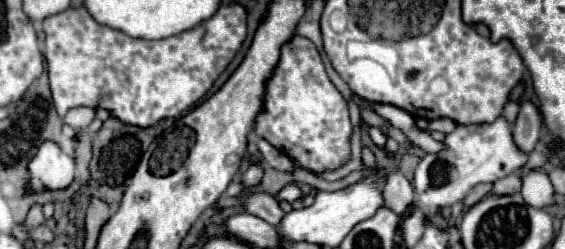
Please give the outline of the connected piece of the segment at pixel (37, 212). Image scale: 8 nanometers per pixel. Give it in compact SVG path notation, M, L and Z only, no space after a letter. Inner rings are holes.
M35 203L35 205L29 209L29 213L27 213L25 227L27 227L27 229L33 229L33 227L37 227L37 225L41 225L41 223L45 223L43 209L41 209L41 205L39 205L39 203Z

